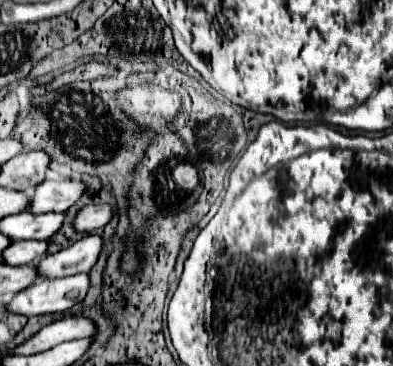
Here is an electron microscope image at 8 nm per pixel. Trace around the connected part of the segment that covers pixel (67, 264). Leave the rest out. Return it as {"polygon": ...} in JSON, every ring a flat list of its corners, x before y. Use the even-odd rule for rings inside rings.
{"polygon":[[87,235,53,255,43,255,35,263,35,271,37,271,37,277,43,277,43,279,89,273,99,253,101,253,101,237]]}

